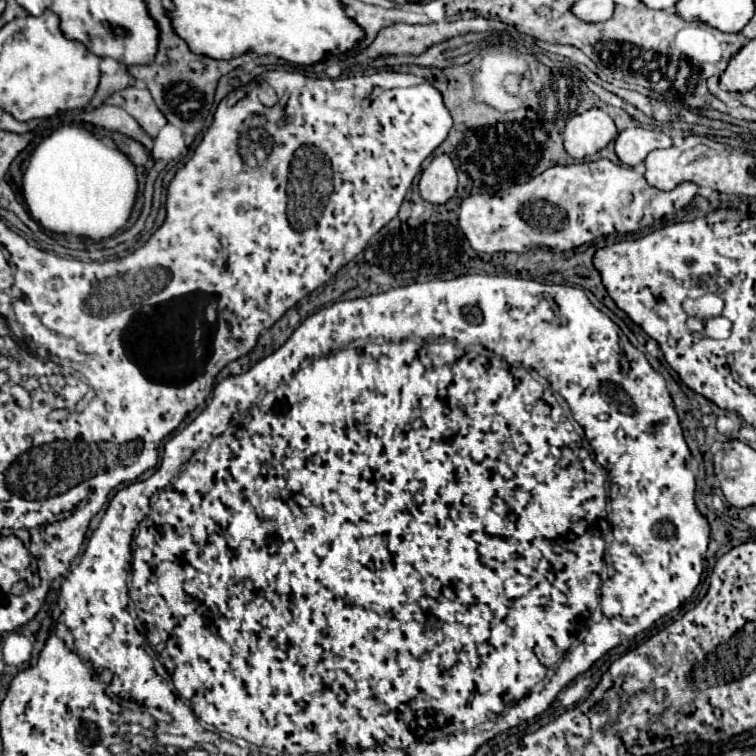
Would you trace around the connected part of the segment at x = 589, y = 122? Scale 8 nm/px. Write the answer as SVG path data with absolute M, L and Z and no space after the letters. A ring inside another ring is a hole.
M591 108L579 116L573 116L565 130L565 150L573 158L587 158L603 150L617 134L613 118L601 108Z

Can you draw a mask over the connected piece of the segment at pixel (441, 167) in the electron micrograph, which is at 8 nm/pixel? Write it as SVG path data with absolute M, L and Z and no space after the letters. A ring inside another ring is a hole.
M439 154L423 170L419 192L431 204L445 204L457 190L457 170L447 154Z

